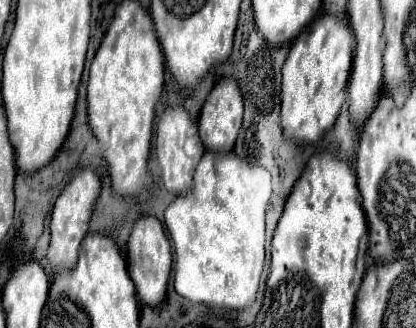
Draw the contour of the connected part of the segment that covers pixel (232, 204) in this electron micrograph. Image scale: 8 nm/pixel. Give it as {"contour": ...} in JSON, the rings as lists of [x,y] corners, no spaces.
{"contour":[[[207,151],[195,171],[195,185],[191,191],[187,191],[185,195],[179,195],[165,211],[165,225],[169,229],[173,247],[175,247],[175,291],[193,301],[193,303],[201,303],[201,305],[209,305],[209,307],[223,307],[223,309],[245,309],[245,305],[251,305],[255,301],[257,289],[259,289],[259,279],[261,279],[261,269],[263,269],[263,261],[265,261],[265,213],[267,213],[267,203],[271,197],[271,175],[267,169],[259,167],[259,165],[251,165],[245,159],[237,157],[235,153],[227,153],[227,155],[215,155],[211,151]]]}

